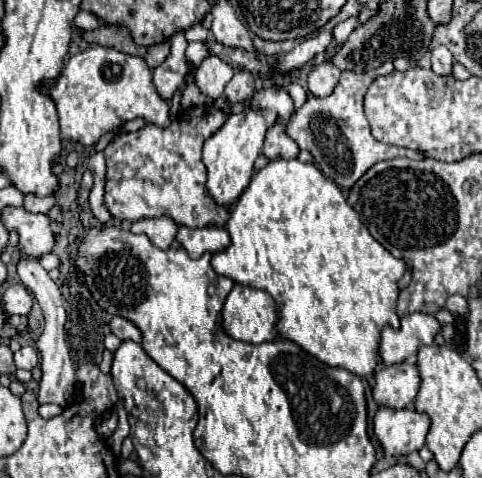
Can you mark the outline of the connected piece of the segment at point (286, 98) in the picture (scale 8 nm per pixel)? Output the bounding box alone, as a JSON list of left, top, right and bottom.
[203,86,293,204]

